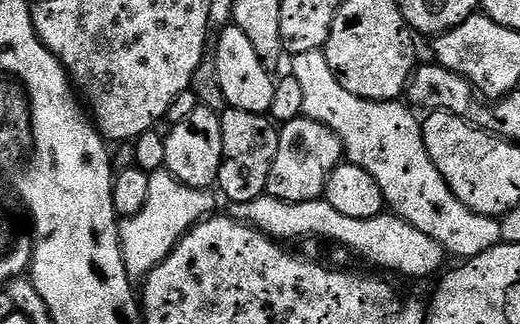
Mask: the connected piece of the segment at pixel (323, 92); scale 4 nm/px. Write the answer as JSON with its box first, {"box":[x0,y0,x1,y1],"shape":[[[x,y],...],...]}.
{"box":[289,50,502,260],"shape":[[[322,50],[300,52],[293,55],[289,61],[289,73],[300,83],[300,93],[304,95],[303,115],[336,132],[336,136],[342,142],[345,161],[364,168],[364,172],[368,172],[368,176],[372,176],[372,180],[380,184],[380,192],[393,213],[408,220],[412,228],[420,228],[420,232],[432,236],[436,244],[446,249],[447,255],[454,257],[455,254],[458,260],[480,256],[502,242],[501,221],[484,216],[480,212],[472,212],[472,208],[460,204],[452,188],[448,188],[444,176],[440,176],[440,168],[436,168],[436,164],[432,164],[432,156],[428,156],[428,148],[422,135],[422,122],[417,118],[419,115],[405,101],[364,100],[360,96],[355,96],[353,92],[348,92],[348,88],[344,88],[344,84],[338,82],[338,77],[332,72]]]}

